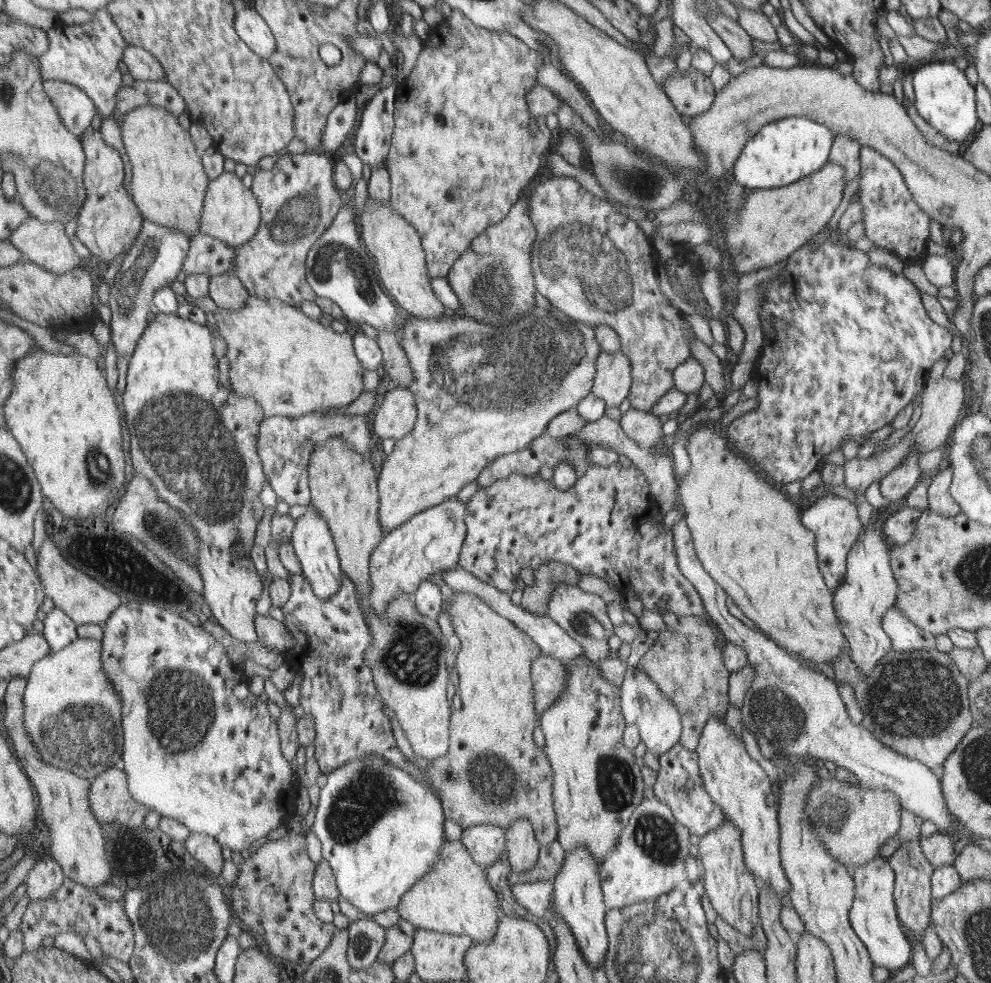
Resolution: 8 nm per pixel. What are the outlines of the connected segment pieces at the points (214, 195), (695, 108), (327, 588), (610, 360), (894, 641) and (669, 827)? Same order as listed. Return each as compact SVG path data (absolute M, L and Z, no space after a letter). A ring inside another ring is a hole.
M223 171L220 176L210 180L204 211L200 216L200 232L216 237L228 243L232 248L241 247L256 234L260 224L260 206L255 194L252 194L236 173Z
M692 66L682 73L676 69L663 83L677 112L689 118L704 115L715 103L710 76Z
M308 504L308 509L307 514L295 520L290 543L300 560L301 573L310 582L315 596L320 601L330 601L341 590L344 572L339 561L334 536L332 536L331 530L328 529L327 522L319 516L312 504Z
M620 350L612 354L604 351L599 355L596 386L592 394L604 400L607 408L618 408L624 398L631 394L631 359Z
M892 606L882 616L884 632L889 636L894 651L927 651L936 649L932 632L916 626L904 616L902 610Z
M655 796L644 799L623 828L619 844L608 852L600 865L603 900L608 910L651 902L688 878L686 858L691 847L689 836L688 828L680 824L668 805Z

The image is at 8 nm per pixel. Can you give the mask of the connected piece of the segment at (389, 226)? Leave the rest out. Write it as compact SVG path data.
M367 195L364 211L358 213L357 218L360 219L360 231L362 231L364 243L367 244L372 256L376 259L380 280L383 280L388 296L392 296L392 300L395 300L396 304L399 304L400 308L404 308L408 314L412 314L412 317L424 320L438 320L450 316L445 306L434 294L434 289L430 284L431 277L427 270L426 250L423 249L422 237L419 235L418 230L407 220L404 220L404 217L400 216L390 205L376 202L369 195Z

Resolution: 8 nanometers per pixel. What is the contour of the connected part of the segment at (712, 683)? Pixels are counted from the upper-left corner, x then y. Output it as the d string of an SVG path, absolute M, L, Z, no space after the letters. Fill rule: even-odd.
M672 611L662 613L661 616L666 622L666 630L659 631L660 635L655 643L641 658L640 668L676 704L682 717L682 738L679 744L688 750L694 750L699 746L708 720L711 720L712 716L720 720L725 718L730 702L730 670L723 662L727 637L718 628L708 625L704 617L682 617ZM656 650L662 652L664 662L656 662ZM658 674L668 674L668 678L658 678Z

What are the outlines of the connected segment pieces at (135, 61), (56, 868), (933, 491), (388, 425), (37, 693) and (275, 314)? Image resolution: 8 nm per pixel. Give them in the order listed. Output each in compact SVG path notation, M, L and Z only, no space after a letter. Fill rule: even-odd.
M128 45L123 51L122 62L126 64L129 73L138 80L166 80L166 72L160 66L158 58L150 55L142 48Z
M42 854L29 871L26 881L26 894L30 896L30 903L36 900L48 900L60 888L65 879L60 864L49 856Z
M948 468L943 472L936 472L927 491L928 510L942 514L958 515L960 506L952 500L950 488L953 480L953 471Z
M393 388L386 392L374 418L374 430L382 440L400 440L414 428L416 408L412 392L407 388Z
M78 637L62 650L46 655L32 668L24 692L24 727L42 759L56 767L93 780L110 768L122 765L124 756L123 708L116 688L104 672L102 640Z
M250 296L246 306L240 310L218 308L216 312L206 312L206 324L214 326L226 341L229 381L236 395L256 399L269 417L297 417L325 413L329 408L346 408L364 393L365 368L356 356L353 336L335 332L331 327L323 326L318 319L312 319L281 300Z

